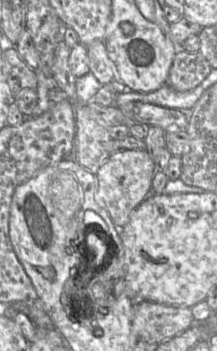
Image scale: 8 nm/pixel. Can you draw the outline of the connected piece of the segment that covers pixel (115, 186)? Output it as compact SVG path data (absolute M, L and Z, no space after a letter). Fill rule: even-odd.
M146 149L123 150L112 153L97 171L96 201L109 213L119 229L129 221L131 213L151 194L156 164Z

